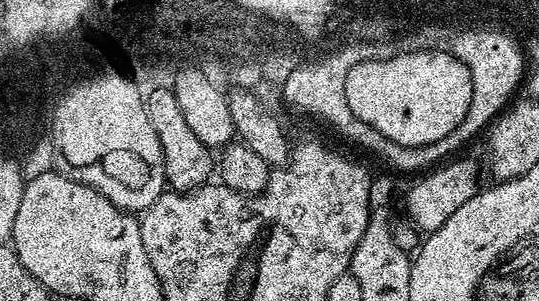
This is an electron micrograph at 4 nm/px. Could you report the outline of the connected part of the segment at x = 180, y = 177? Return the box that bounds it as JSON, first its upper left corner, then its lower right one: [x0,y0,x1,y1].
[145,87,217,193]

